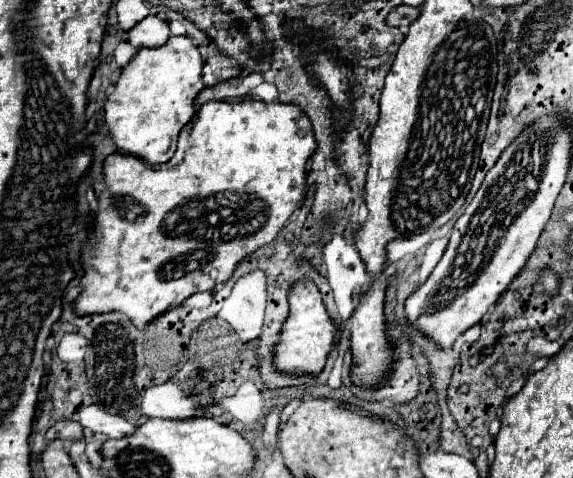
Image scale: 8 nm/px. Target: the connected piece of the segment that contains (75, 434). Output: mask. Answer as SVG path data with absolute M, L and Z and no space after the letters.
M59 419L53 427L47 429L47 441L53 441L53 439L73 441L79 437L83 437L83 427L71 419Z

